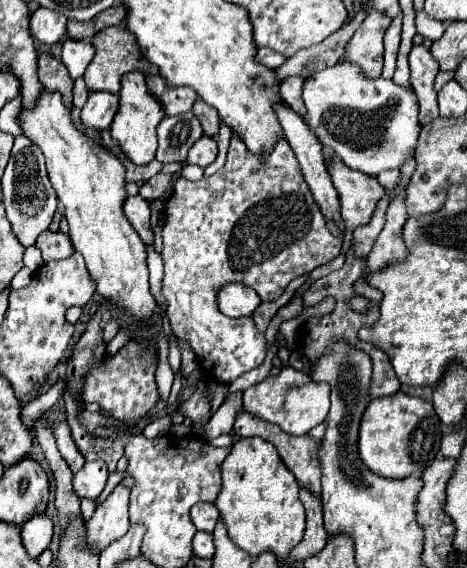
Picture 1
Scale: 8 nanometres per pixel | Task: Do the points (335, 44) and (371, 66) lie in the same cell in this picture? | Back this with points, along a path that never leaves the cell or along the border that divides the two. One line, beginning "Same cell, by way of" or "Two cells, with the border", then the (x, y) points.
Two cells, with the border (338, 63), (349, 40), (357, 31), (357, 28), (365, 21), (367, 11), (366, 8), (363, 8)

